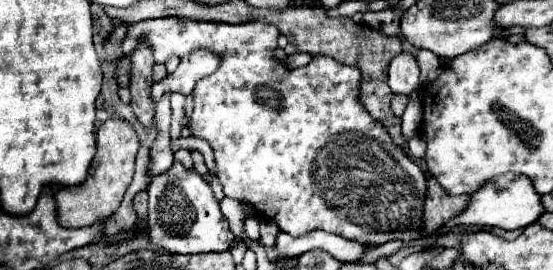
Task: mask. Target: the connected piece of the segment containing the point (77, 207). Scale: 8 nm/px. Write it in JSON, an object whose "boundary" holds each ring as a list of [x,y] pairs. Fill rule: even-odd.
{"boundary":[[[108,120],[98,128],[96,138],[98,138],[98,150],[90,170],[92,174],[88,176],[86,184],[82,184],[80,188],[62,188],[54,196],[58,208],[58,222],[64,228],[84,228],[110,218],[118,210],[124,192],[132,182],[134,160],[140,148],[134,126],[126,120]]]}

